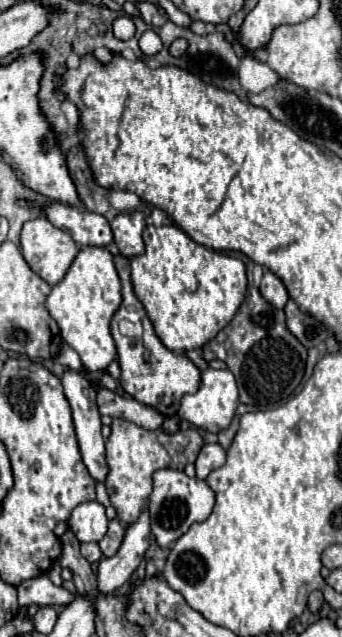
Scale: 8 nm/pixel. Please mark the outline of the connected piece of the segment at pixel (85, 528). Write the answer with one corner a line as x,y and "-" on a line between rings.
97,501
81,503
73,509
69,517
69,527
81,543
101,541
107,533
107,515
105,507

